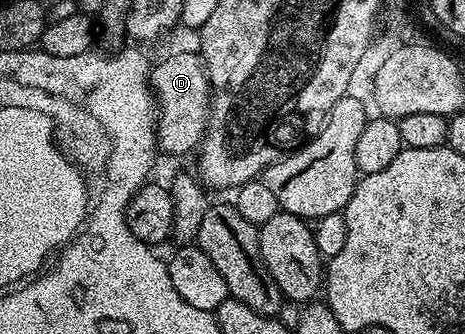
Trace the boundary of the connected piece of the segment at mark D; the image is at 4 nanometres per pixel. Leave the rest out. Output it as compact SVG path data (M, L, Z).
M182 50L179 54L170 54L162 63L155 65L150 72L150 85L154 91L157 105L160 107L158 119L158 145L161 153L186 154L197 151L202 138L206 135L206 125L210 119L210 99L212 91L210 80L206 76L206 65L202 62L201 53Z

